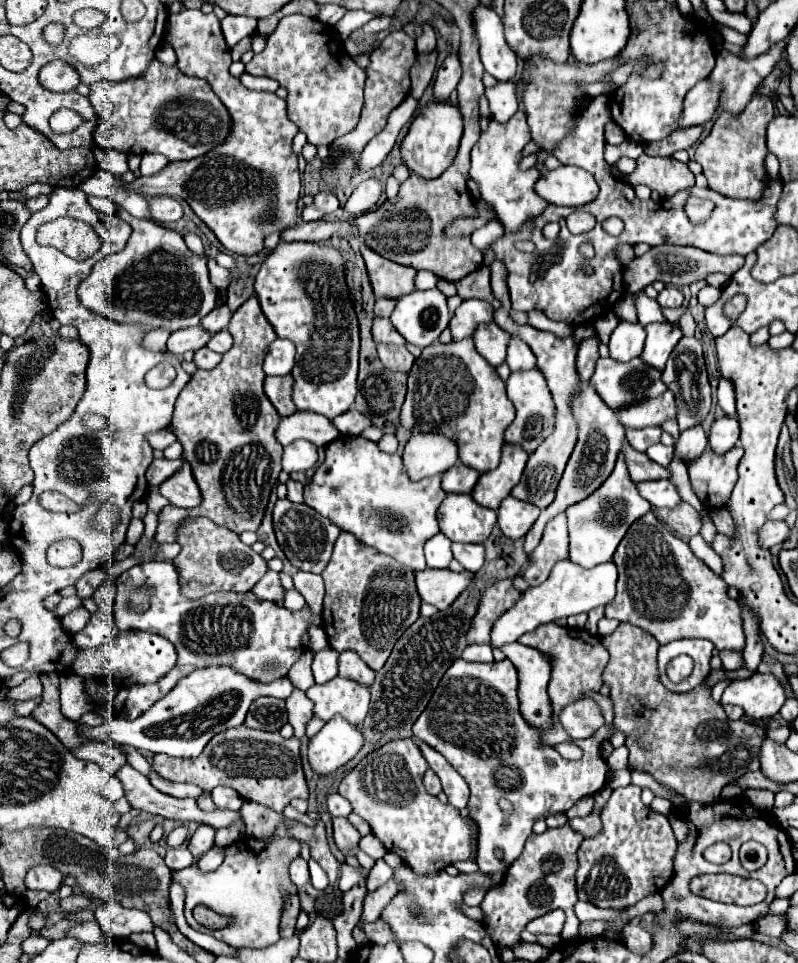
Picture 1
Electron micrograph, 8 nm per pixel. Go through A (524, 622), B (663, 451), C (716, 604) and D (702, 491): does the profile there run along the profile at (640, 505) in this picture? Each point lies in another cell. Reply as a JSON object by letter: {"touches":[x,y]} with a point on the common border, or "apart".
{"A":{"touches":[590,567]},"B":"apart","C":{"touches":[628,530]},"D":"apart"}

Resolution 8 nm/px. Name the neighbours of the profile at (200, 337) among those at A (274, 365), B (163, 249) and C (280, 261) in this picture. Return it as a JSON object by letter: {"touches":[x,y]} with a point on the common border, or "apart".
{"A":"apart","B":{"touches":[185,327]},"C":"apart"}

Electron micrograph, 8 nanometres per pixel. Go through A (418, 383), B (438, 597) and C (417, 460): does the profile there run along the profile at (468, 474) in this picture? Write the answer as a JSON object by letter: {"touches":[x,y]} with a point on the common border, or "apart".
{"A":{"touches":[470,467]},"B":"apart","C":{"touches":[450,467]}}

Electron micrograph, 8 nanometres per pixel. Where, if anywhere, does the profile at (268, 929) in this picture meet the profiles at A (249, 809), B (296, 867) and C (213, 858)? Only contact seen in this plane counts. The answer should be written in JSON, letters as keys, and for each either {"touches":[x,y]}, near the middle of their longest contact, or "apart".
{"A":{"touches":[258,838]},"B":{"touches":[289,866]},"C":{"touches":[214,869]}}

